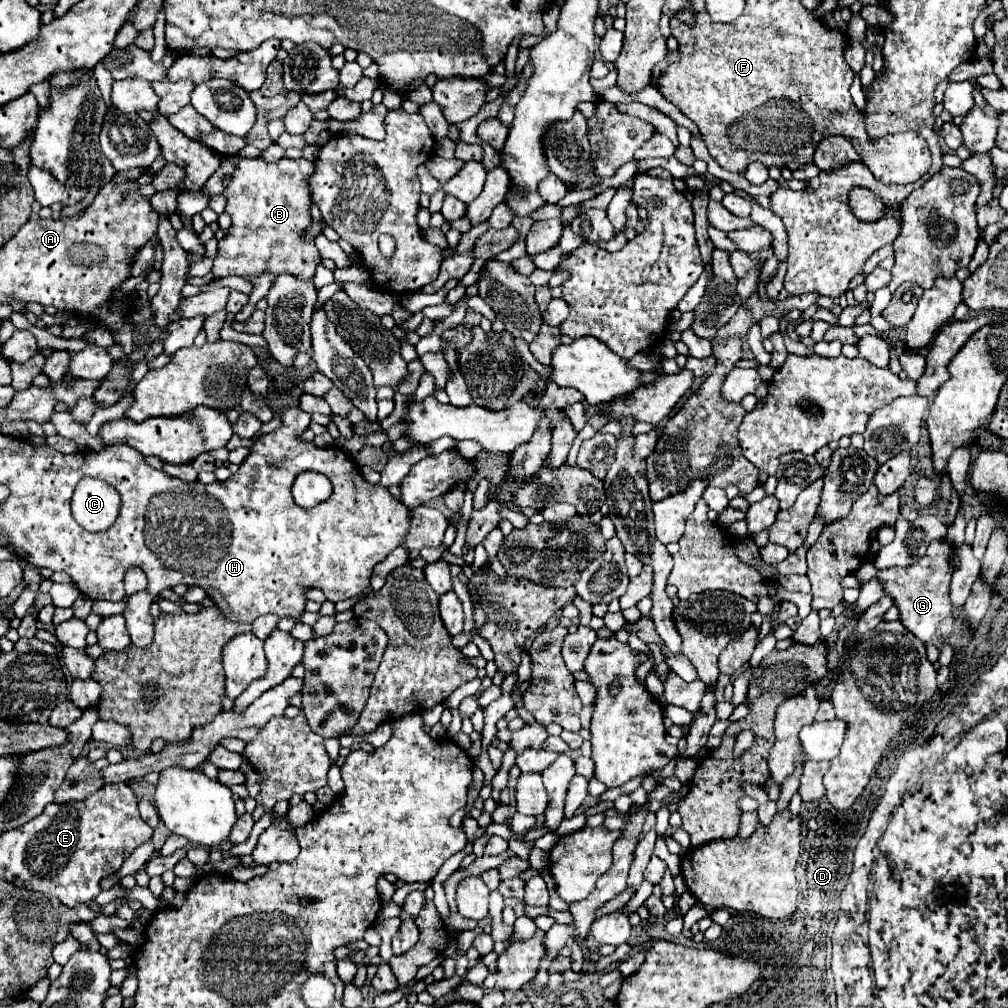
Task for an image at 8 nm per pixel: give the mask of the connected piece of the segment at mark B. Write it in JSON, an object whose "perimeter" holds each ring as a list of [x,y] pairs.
{"perimeter":[[[283,157],[279,163],[267,163],[263,159],[239,159],[235,161],[231,181],[223,189],[227,199],[225,213],[233,217],[227,237],[219,241],[219,253],[215,257],[213,275],[239,275],[253,283],[249,297],[263,299],[269,293],[269,285],[277,273],[289,271],[295,277],[309,279],[315,275],[315,267],[321,257],[317,247],[303,241],[303,235],[311,227],[311,195],[307,181],[315,171],[313,161]]]}

